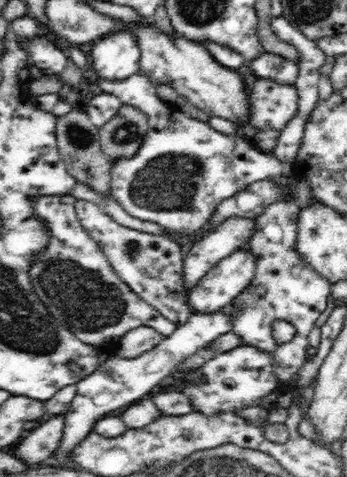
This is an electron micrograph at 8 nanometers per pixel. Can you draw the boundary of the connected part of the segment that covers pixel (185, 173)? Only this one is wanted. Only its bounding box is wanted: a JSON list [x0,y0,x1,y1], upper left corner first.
[97,73,294,242]

